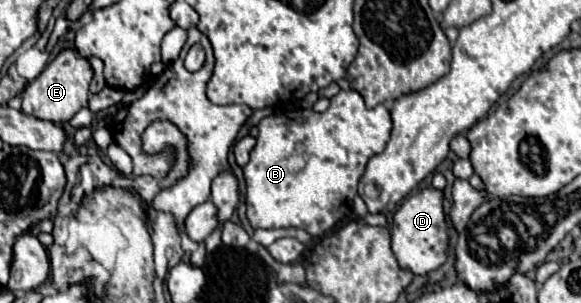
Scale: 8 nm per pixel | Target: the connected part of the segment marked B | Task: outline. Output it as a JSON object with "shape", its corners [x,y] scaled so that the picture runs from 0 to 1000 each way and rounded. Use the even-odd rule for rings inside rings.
{"shape":[[[601,294],[583,300],[577,320],[570,320],[570,347],[556,373],[542,373],[539,360],[511,360],[484,380],[463,380],[446,399],[442,426],[442,472],[432,492],[429,538],[418,551],[418,584],[425,604],[425,723],[432,749],[511,749],[546,789],[583,743],[604,703],[621,571],[628,564],[635,518],[663,492],[673,439],[673,399],[670,360],[663,347],[632,360],[625,320],[614,300]]]}

